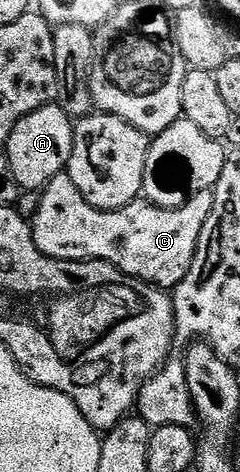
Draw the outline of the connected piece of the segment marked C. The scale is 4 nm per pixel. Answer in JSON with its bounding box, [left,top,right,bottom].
[31,174,215,290]

